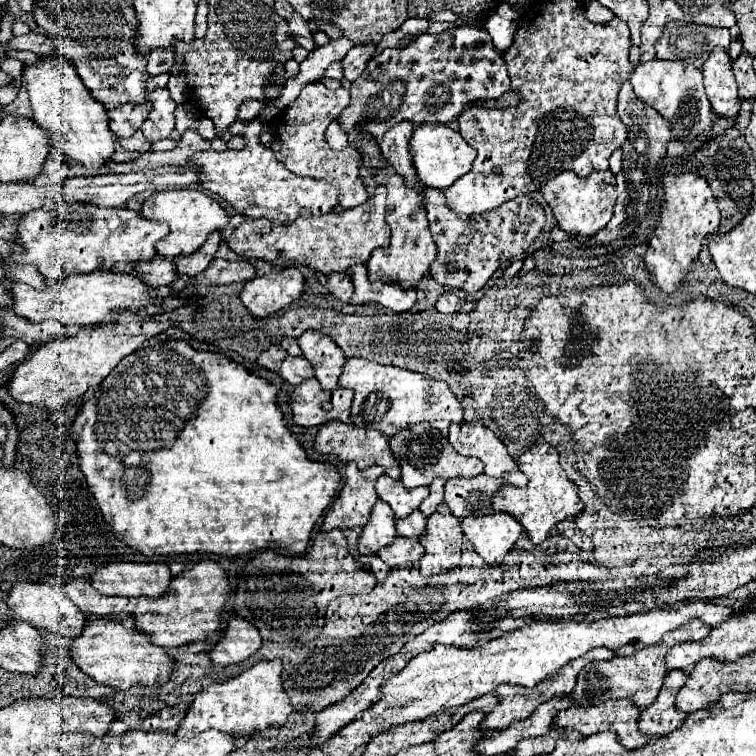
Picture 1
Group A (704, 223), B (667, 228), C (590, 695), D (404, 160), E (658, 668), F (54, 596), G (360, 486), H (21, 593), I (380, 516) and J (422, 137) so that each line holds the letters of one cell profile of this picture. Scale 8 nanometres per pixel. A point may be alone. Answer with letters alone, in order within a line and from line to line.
A B
C E
D
F H
G
I
J

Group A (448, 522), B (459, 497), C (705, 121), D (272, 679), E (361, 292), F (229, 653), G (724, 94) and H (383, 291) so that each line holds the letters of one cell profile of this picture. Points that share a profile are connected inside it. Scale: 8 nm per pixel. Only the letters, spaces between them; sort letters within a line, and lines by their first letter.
A
B
C
D
E H
F
G

